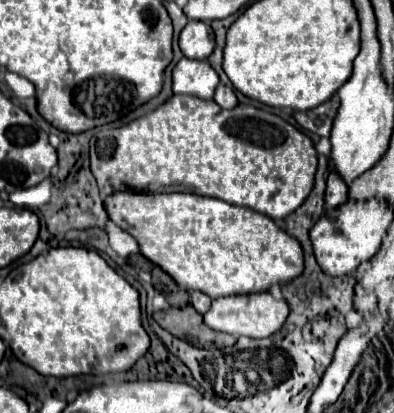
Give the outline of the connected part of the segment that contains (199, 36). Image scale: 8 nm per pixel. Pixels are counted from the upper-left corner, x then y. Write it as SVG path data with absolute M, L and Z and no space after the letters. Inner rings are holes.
M188 22L180 32L178 46L186 58L206 60L214 50L214 40L210 38L206 22Z

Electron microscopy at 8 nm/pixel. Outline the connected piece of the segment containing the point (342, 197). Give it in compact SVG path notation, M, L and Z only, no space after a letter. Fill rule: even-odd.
M330 172L328 176L328 186L326 186L326 208L338 208L340 204L344 204L348 200L348 186L340 180L340 176L334 176L334 172Z

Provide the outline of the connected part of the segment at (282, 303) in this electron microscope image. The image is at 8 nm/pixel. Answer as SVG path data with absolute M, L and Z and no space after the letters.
M258 292L254 296L222 296L212 300L210 310L204 314L204 324L212 330L226 332L232 336L250 336L250 338L266 338L278 332L288 318L288 304L284 298L274 298L270 292Z

